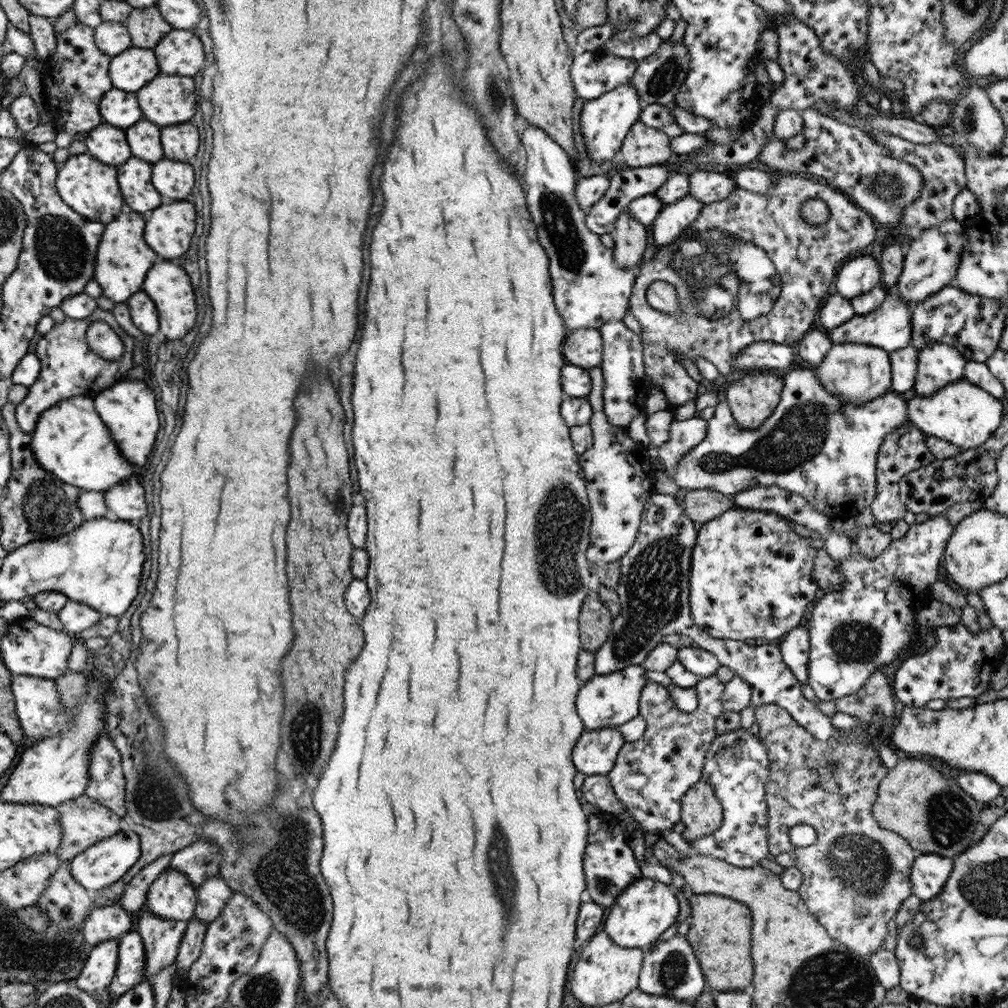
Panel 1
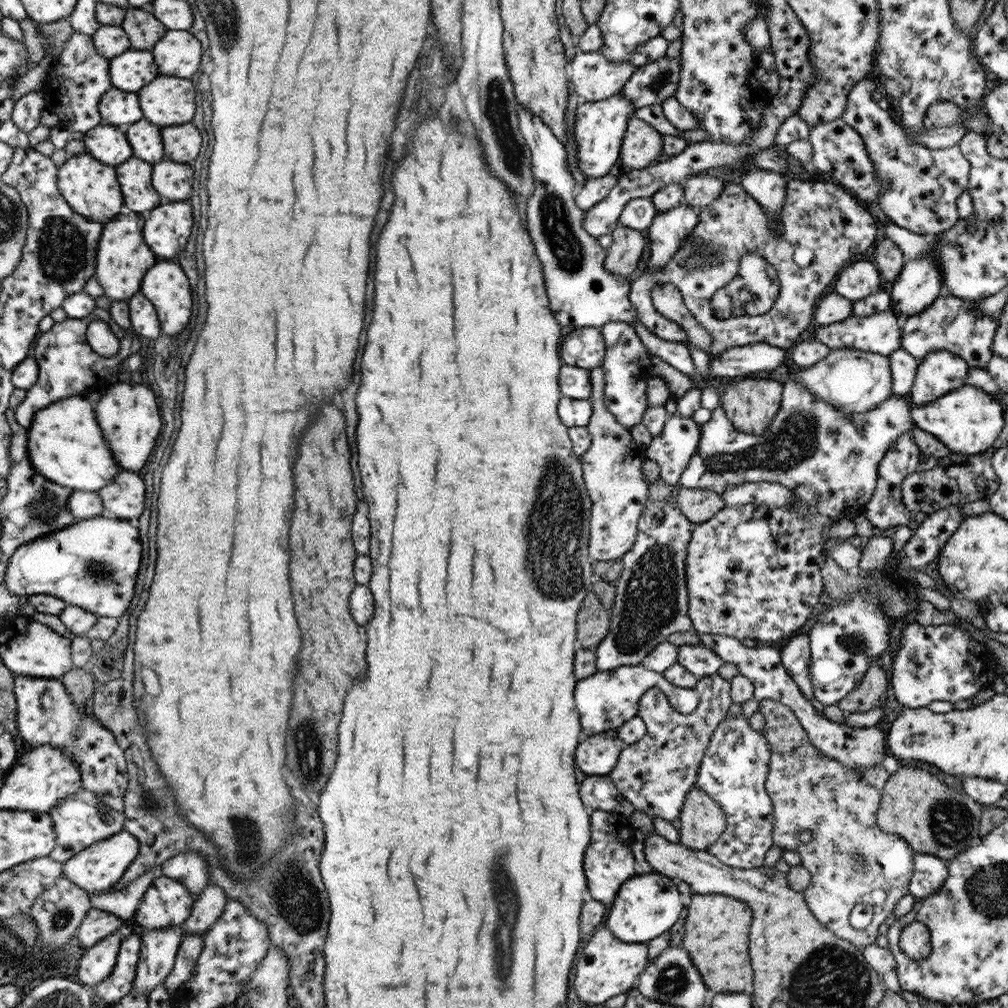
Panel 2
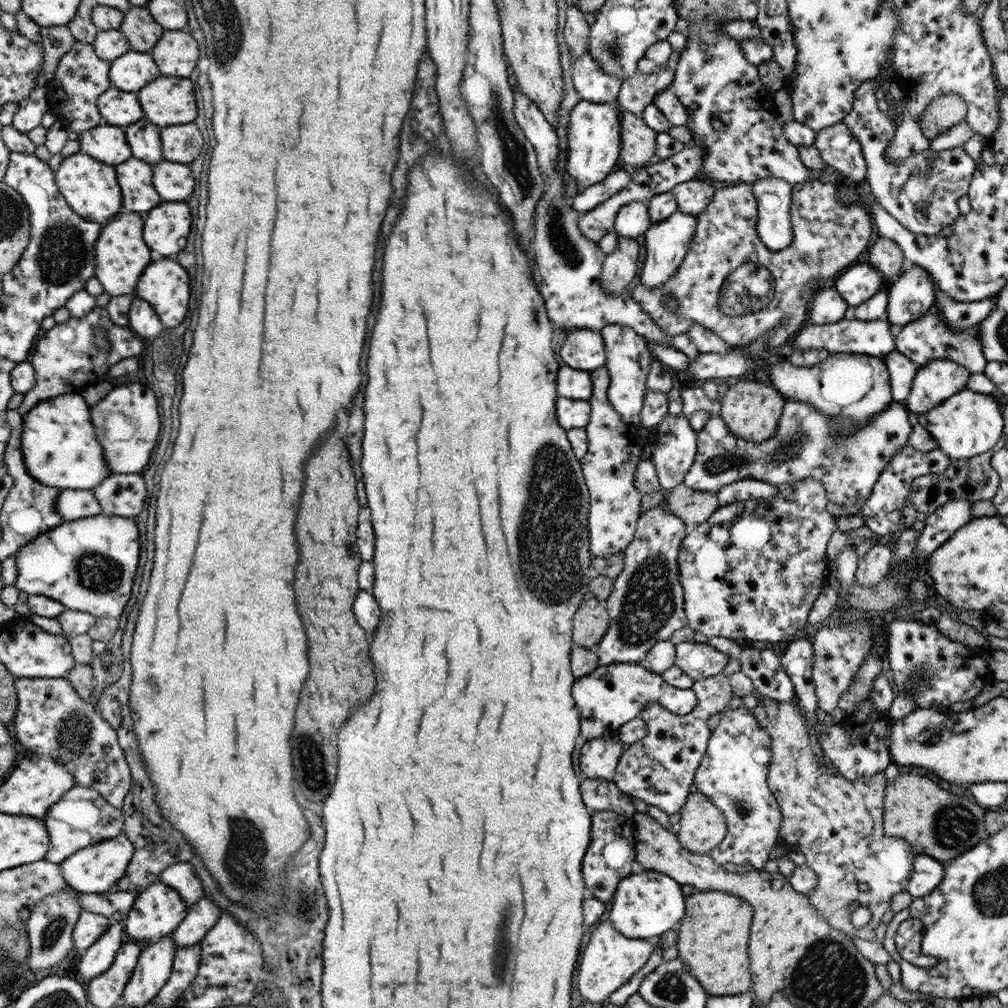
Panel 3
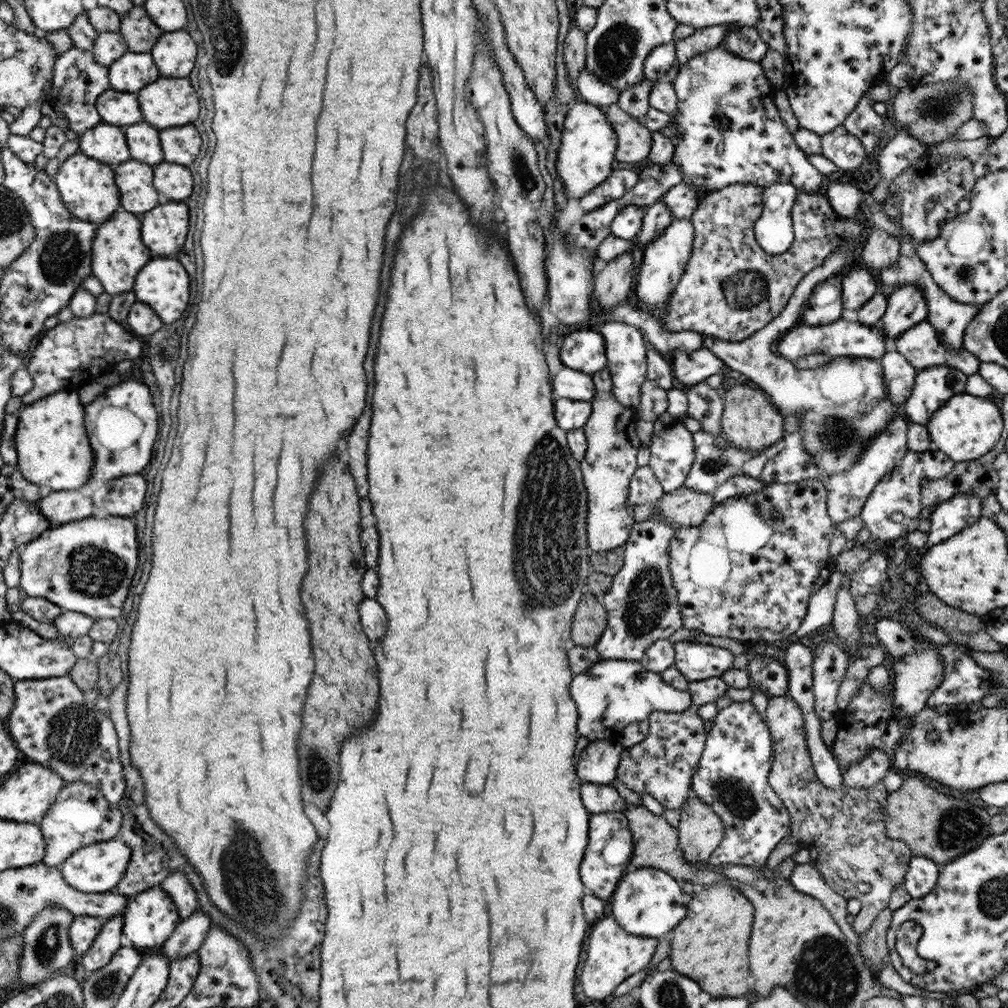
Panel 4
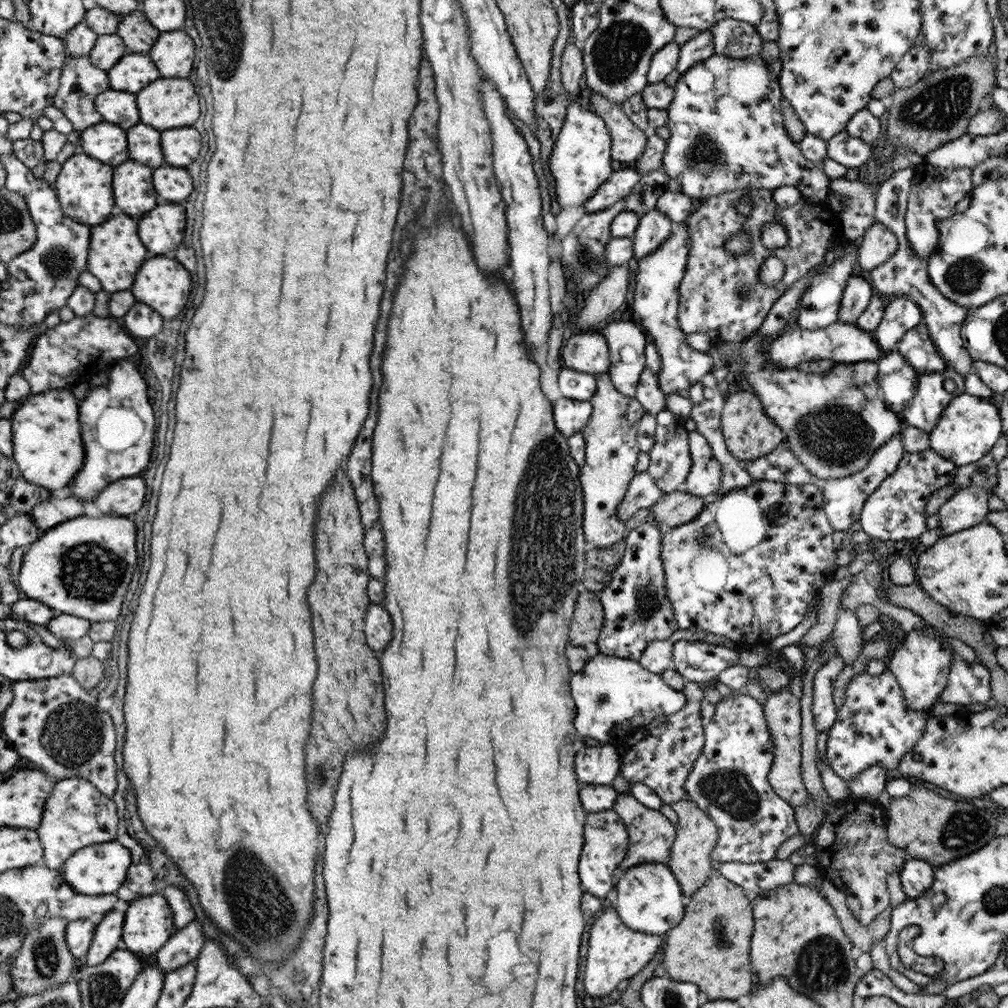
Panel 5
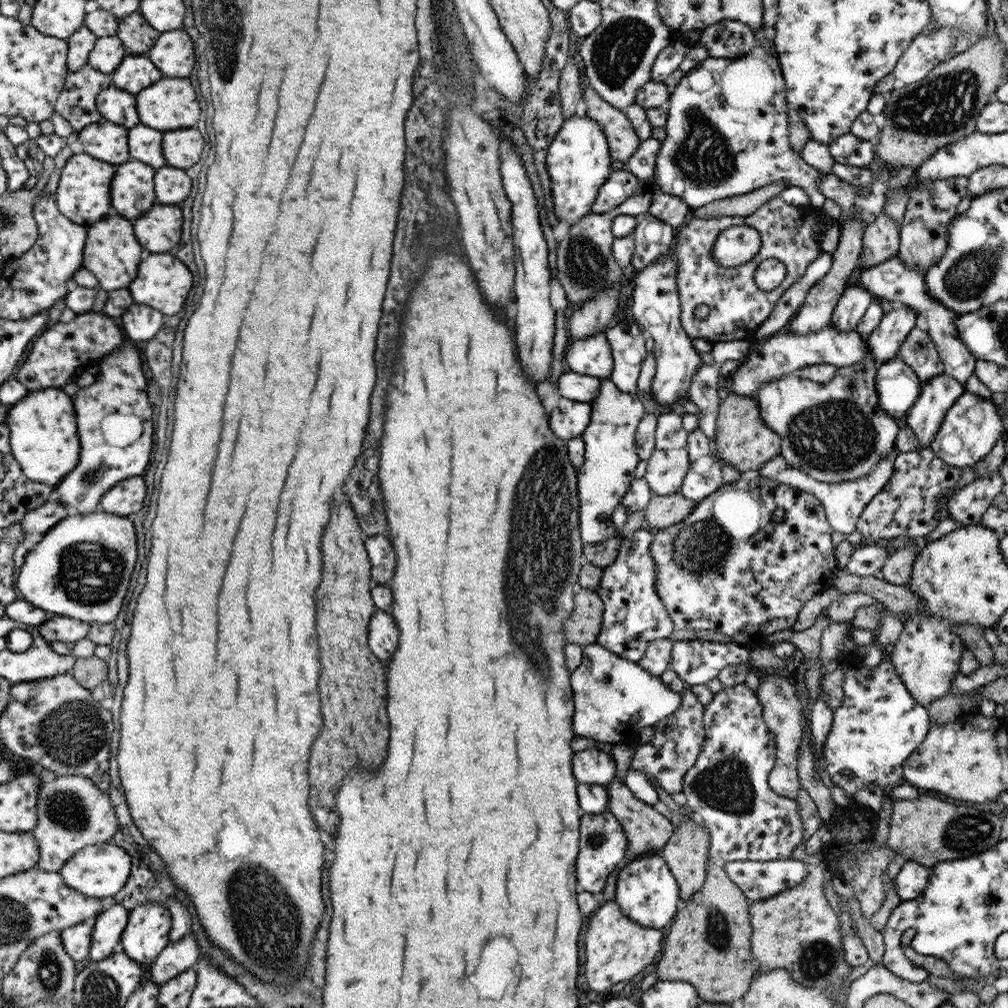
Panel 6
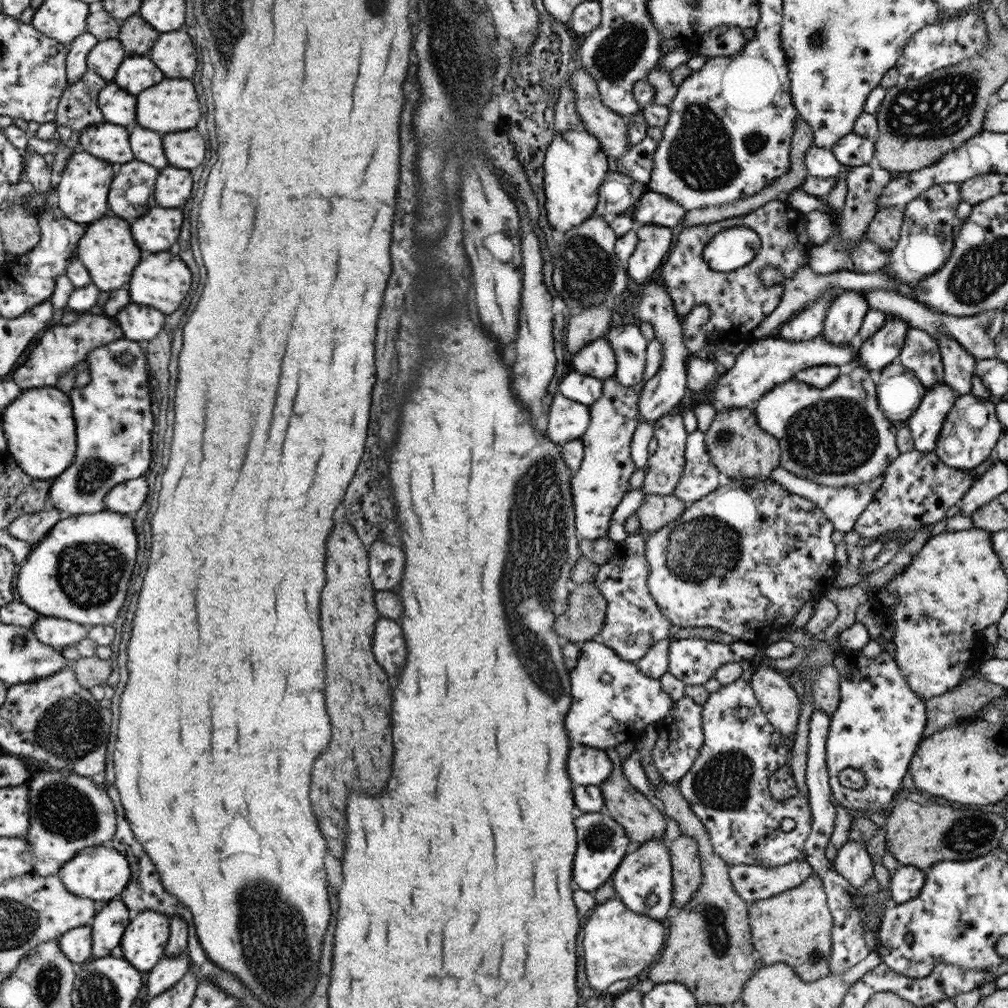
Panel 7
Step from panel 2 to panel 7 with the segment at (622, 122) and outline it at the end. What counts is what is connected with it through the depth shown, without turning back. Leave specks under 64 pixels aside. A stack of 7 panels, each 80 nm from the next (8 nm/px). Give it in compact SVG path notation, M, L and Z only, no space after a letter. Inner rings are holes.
M582 126L582 129L570 129L555 135L550 143L543 162L544 196L546 202L546 220L552 230L568 232L580 227L596 212L600 198L600 186L605 182L608 170L608 157L601 141Z

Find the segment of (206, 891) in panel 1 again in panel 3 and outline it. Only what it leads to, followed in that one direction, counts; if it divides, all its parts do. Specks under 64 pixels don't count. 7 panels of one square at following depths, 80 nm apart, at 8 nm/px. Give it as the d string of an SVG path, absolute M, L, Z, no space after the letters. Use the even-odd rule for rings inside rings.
M203 896L196 904L193 904L186 918L171 933L178 944L178 949L182 949L182 946L200 944L221 914L222 910L209 896Z

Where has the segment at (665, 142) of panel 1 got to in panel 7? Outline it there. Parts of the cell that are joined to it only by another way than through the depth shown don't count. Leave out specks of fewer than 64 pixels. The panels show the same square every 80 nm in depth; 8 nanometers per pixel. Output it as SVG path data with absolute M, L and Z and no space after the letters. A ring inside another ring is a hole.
M582 66L571 72L569 76L569 84L573 88L575 94L575 107L580 117L581 124L586 126L597 139L601 141L601 147L610 156L617 159L626 154L632 148L629 144L629 124L621 114L615 113L608 105L601 100L600 90L597 88L597 81Z

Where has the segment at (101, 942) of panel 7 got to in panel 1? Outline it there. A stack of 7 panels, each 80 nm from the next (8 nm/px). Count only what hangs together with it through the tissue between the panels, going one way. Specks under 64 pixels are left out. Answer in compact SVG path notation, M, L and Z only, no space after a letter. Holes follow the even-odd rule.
M116 939L95 945L74 984L88 993L97 995L113 982L114 972L117 972L116 962L120 962Z

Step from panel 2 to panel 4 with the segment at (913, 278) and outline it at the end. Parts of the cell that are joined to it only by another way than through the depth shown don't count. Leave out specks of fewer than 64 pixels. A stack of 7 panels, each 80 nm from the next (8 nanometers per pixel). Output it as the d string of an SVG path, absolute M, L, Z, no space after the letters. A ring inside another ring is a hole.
M905 284L887 291L887 307L879 325L892 343L915 324L927 320L927 316L926 299L919 286Z

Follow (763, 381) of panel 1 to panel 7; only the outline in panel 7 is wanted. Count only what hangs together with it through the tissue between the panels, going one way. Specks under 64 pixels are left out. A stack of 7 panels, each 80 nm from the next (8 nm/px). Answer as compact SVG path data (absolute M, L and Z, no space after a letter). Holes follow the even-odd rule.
M752 407L725 408L722 412L712 412L709 419L710 425L705 432L706 452L710 455L710 461L718 469L724 479L758 479L766 481L770 479L770 473L779 466L781 448L778 439L758 426Z

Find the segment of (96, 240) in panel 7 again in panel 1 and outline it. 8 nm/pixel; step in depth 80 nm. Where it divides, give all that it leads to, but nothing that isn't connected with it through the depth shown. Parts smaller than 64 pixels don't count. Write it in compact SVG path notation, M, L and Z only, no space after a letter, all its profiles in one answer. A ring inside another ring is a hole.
M122 212L114 222L106 226L106 240L100 242L97 248L95 281L102 287L103 295L115 303L127 302L128 299L144 290L144 278L148 270L156 262L156 252L144 242L144 218L138 212Z

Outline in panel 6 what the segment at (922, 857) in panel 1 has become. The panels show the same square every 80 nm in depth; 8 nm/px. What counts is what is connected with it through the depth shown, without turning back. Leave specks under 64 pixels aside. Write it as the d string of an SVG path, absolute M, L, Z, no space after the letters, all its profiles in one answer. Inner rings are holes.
M908 860L901 867L895 879L895 891L902 901L907 901L922 894L931 878L931 868Z

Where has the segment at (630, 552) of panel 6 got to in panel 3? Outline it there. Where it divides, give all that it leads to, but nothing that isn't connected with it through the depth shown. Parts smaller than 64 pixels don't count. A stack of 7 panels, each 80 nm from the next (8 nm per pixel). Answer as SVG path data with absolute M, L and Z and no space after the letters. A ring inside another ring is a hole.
M659 504L642 513L637 520L637 528L632 544L625 548L623 569L613 580L612 594L604 603L608 607L609 630L604 638L596 645L599 666L608 666L614 663L639 663L657 641L669 640L680 628L688 625L686 611L684 611L684 592L680 582L678 570L678 549L690 527L686 526L681 518Z

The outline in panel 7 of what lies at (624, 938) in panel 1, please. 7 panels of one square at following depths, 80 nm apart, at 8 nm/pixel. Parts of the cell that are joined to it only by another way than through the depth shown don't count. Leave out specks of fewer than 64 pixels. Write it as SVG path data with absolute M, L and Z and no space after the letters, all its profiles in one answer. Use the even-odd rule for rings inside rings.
M650 839L630 854L626 853L623 862L613 877L617 897L634 912L667 922L673 914L673 872L669 847L664 839Z

